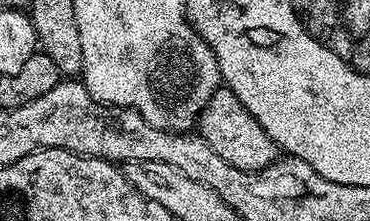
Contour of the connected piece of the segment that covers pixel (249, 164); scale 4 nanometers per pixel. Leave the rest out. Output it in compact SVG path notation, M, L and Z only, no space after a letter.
M225 85L219 87L208 105L204 105L198 115L196 131L205 143L212 145L216 157L224 157L224 161L228 161L228 165L236 165L236 169L263 171L280 155L280 148L272 141L272 137L260 129L260 121L256 121L256 117L252 117L252 113L240 105L240 97L236 97L236 93L232 93Z

